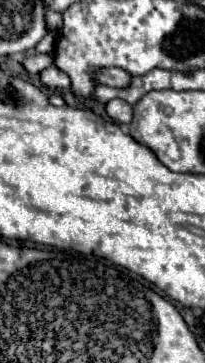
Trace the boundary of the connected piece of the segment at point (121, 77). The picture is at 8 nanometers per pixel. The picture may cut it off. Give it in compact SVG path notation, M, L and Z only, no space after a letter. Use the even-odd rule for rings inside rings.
M107 67L107 69L99 69L95 71L93 79L97 83L103 83L103 85L109 85L109 87L127 87L129 85L129 73L119 69L119 67Z

